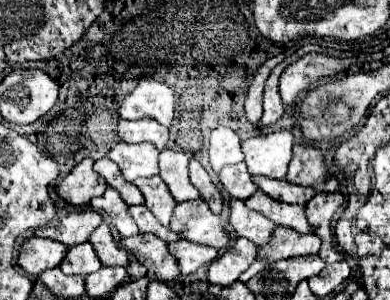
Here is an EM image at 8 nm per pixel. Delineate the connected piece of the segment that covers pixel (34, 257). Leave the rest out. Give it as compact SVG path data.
M31 237L19 253L19 265L29 275L39 275L45 269L59 267L59 263L63 261L63 255L67 255L65 245L51 241L51 239Z

